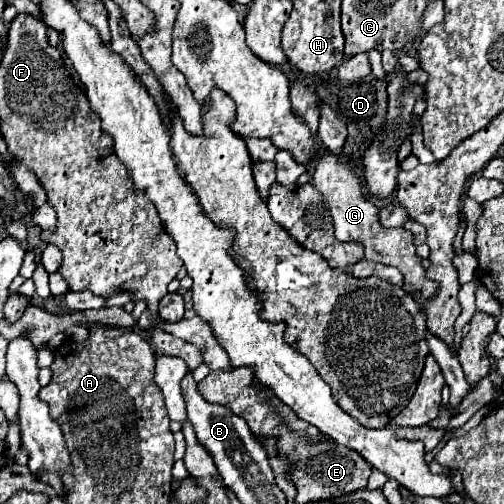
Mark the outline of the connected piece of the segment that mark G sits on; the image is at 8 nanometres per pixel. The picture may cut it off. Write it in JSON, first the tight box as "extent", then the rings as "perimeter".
{"extent":[312,153,439,301],"perimeter":[[[332,153],[320,155],[318,163],[316,163],[312,185],[324,195],[324,201],[330,205],[330,213],[334,219],[338,241],[362,243],[366,249],[368,261],[398,267],[404,275],[404,283],[408,283],[420,291],[420,299],[426,301],[426,299],[432,299],[432,295],[436,295],[439,284],[426,277],[424,267],[422,267],[422,259],[418,259],[416,247],[412,243],[414,235],[410,231],[406,231],[404,227],[384,229],[378,223],[378,207],[364,195],[362,183],[356,177],[356,173],[350,169],[350,165],[344,161],[344,155],[332,155]]]}

